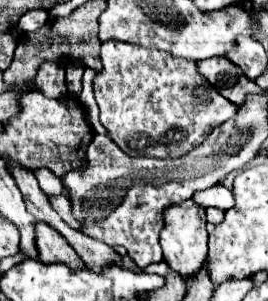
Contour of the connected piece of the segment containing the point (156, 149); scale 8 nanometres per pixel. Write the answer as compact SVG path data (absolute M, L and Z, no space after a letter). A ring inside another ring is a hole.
M105 41L101 45L101 61L103 71L97 73L93 81L95 101L101 111L99 119L103 127L109 131L109 137L121 147L121 151L125 151L131 157L181 157L189 153L193 147L201 145L209 131L213 131L213 127L229 121L239 111L237 105L221 97L219 91L199 75L195 61L175 59L165 51L143 49L119 41Z

